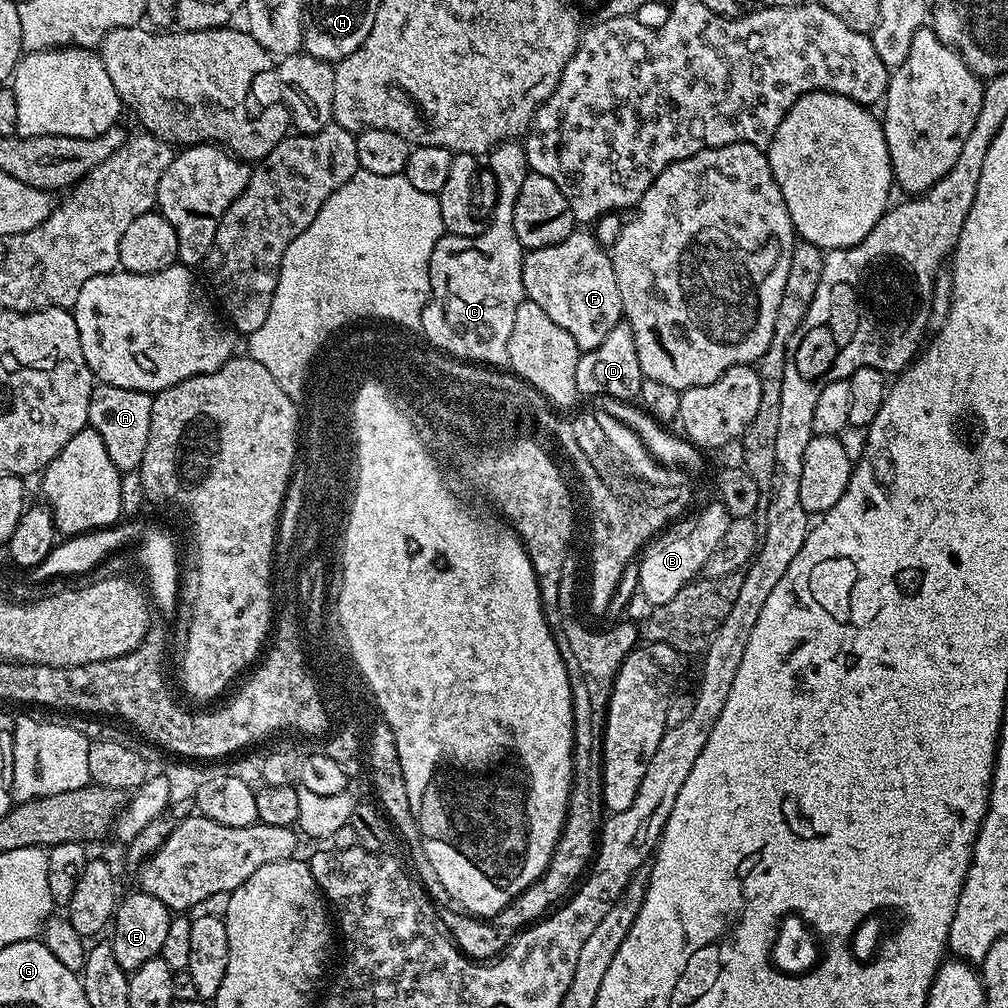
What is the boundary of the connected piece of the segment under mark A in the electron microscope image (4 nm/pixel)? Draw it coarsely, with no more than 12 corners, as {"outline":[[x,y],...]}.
{"outline":[[101,383],[88,427],[122,474],[139,469],[152,396]]}

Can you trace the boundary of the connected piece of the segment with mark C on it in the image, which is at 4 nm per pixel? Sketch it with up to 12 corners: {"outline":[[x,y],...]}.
{"outline":[[519,139],[487,153],[496,209],[440,237],[422,335],[481,366],[508,363],[526,299],[514,202]]}

